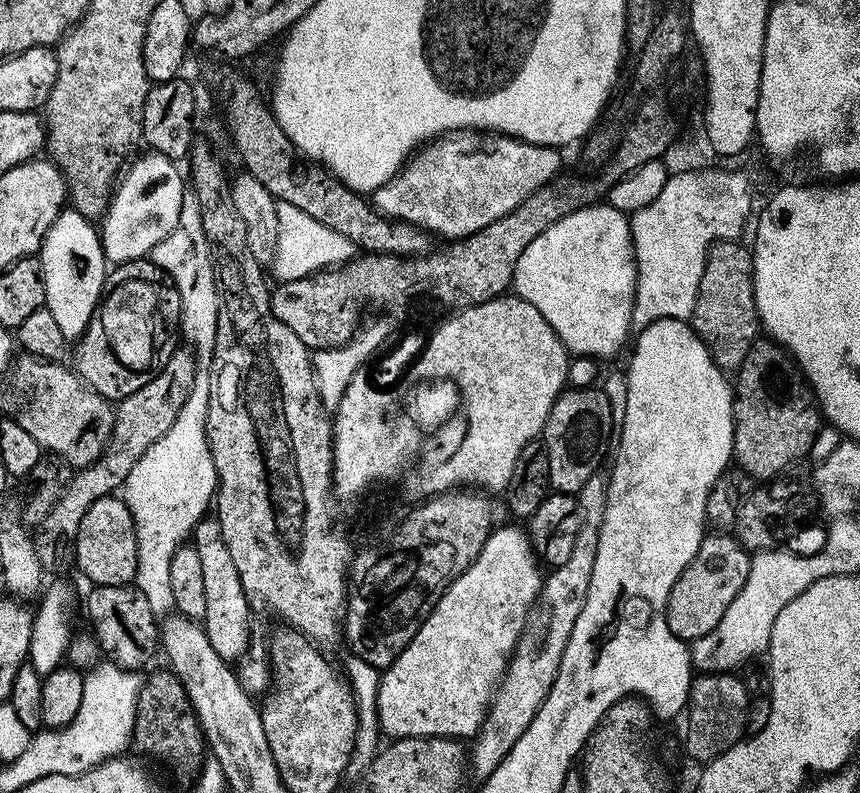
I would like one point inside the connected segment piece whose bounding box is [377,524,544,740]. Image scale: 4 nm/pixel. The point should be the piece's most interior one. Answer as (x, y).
(442, 684)

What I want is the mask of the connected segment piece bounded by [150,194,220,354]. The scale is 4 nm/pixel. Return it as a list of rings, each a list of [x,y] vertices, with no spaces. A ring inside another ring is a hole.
[[[185,195],[182,214],[178,214],[178,226],[166,238],[162,238],[158,246],[154,246],[150,260],[176,283],[176,292],[180,295],[180,324],[184,327],[185,338],[192,340],[188,342],[197,353],[211,353],[216,347],[220,295],[216,292],[212,257],[208,251],[208,239],[202,230],[202,216],[195,195]]]

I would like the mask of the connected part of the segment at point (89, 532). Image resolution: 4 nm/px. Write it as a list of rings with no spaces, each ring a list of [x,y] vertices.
[[[119,495],[98,498],[98,502],[90,506],[86,518],[82,518],[75,545],[75,567],[80,568],[81,574],[92,580],[93,585],[122,586],[135,581],[135,571],[138,569],[136,523],[127,503]]]

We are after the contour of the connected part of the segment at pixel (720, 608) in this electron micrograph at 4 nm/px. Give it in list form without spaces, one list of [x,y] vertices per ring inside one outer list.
[[[732,534],[705,535],[698,554],[689,562],[686,570],[682,570],[670,590],[666,618],[670,630],[679,640],[691,642],[702,638],[702,634],[710,634],[710,630],[722,622],[722,614],[726,614],[730,602],[738,598],[738,590],[742,590],[750,574],[752,556],[749,549],[735,535],[728,535]]]

